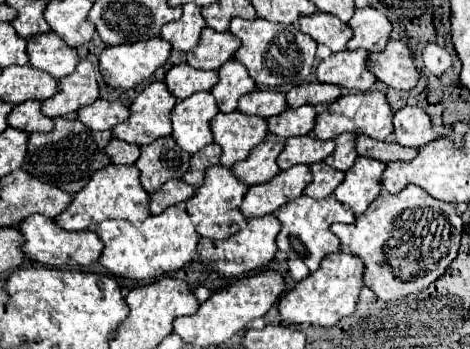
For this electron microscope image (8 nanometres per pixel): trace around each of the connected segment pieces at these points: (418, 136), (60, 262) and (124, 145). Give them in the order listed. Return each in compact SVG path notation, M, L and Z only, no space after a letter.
M404 106L394 112L394 138L402 146L422 148L424 144L436 140L438 134L432 132L432 122L422 108Z
M32 214L26 220L18 224L18 230L24 234L22 242L22 252L26 258L36 260L46 266L88 266L94 260L98 260L102 252L102 240L92 232L92 230L82 230L82 232L66 232L54 224L52 218L46 218L42 214Z
M112 138L110 144L106 146L106 154L114 164L134 164L140 156L140 146Z

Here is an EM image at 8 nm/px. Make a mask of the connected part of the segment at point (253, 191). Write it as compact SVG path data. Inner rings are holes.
M296 164L294 168L278 172L278 176L274 176L272 180L248 188L240 212L246 218L272 214L282 204L298 198L310 180L312 174L306 164Z

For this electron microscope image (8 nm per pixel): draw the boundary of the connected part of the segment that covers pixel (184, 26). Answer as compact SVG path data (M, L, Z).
M184 4L182 10L184 10L182 18L168 22L160 32L160 38L170 42L174 50L188 52L198 44L200 30L206 26L206 22L200 16L200 8L196 4Z

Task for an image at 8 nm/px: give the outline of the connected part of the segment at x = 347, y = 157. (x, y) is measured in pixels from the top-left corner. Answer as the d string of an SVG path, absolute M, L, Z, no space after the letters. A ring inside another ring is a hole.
M342 134L342 136L336 136L334 142L336 142L336 148L334 152L326 158L326 164L330 164L332 168L338 168L342 172L346 172L354 160L356 160L356 150L354 150L354 138L352 134Z

